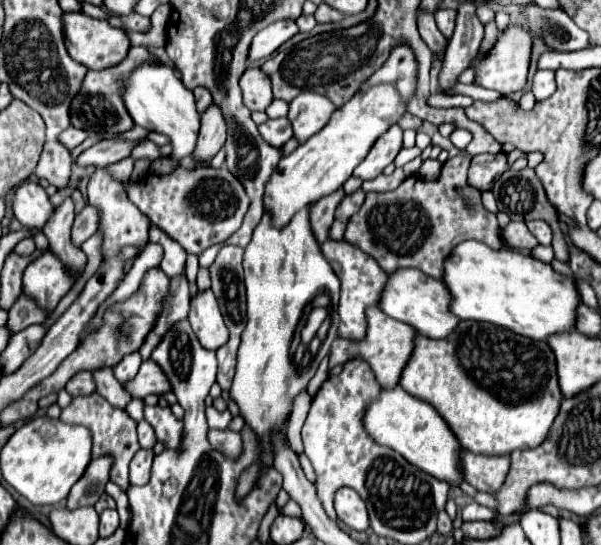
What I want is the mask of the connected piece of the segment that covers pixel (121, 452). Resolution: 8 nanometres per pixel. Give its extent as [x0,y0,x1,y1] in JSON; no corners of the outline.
[61,393,141,491]

